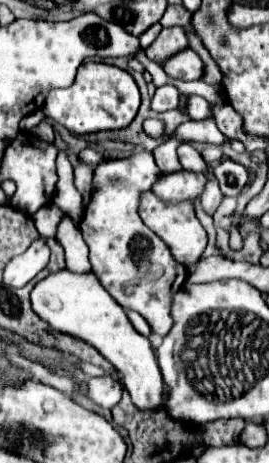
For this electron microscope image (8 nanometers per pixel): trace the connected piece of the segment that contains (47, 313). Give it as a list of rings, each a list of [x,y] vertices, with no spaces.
[[[61,268],[55,274],[51,272],[31,290],[31,308],[43,322],[49,324],[53,332],[69,334],[97,348],[117,368],[117,372],[123,374],[123,384],[139,408],[151,410],[159,406],[165,384],[155,360],[153,346],[131,326],[123,308],[109,296],[93,270],[73,272],[69,268]]]

